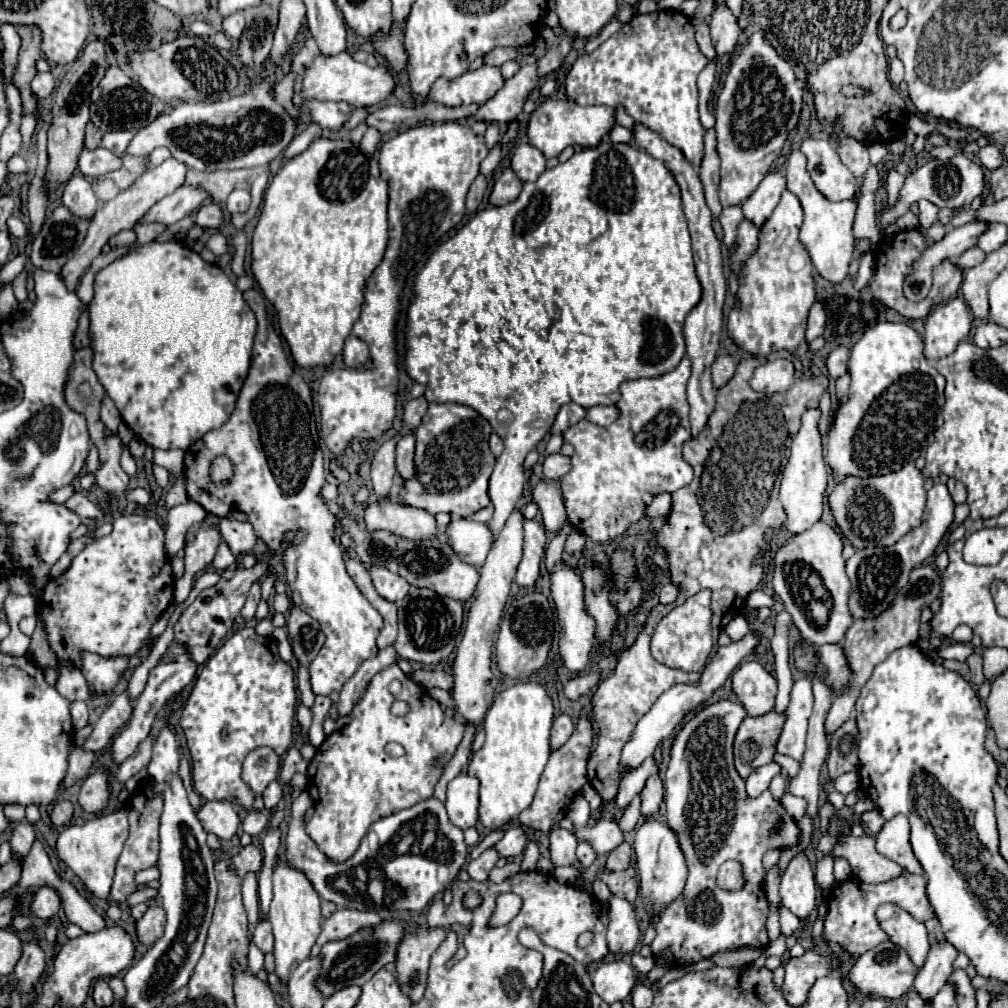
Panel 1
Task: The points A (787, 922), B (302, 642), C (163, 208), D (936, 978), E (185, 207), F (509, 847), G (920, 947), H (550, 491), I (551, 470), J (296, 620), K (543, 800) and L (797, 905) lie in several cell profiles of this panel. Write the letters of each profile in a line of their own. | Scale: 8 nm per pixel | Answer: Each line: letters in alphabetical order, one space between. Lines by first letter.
A
B J
C E
D
F
G
H
I
K
L

